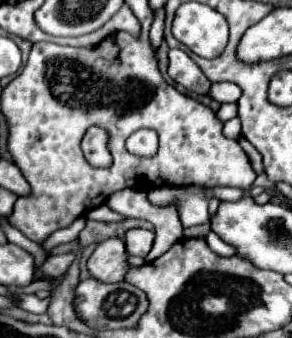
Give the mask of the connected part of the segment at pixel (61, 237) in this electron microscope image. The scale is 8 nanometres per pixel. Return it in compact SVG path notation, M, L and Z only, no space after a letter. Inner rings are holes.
M86 216L76 219L69 227L53 232L41 245L47 253L60 244L65 244L77 239L80 231L85 227Z

